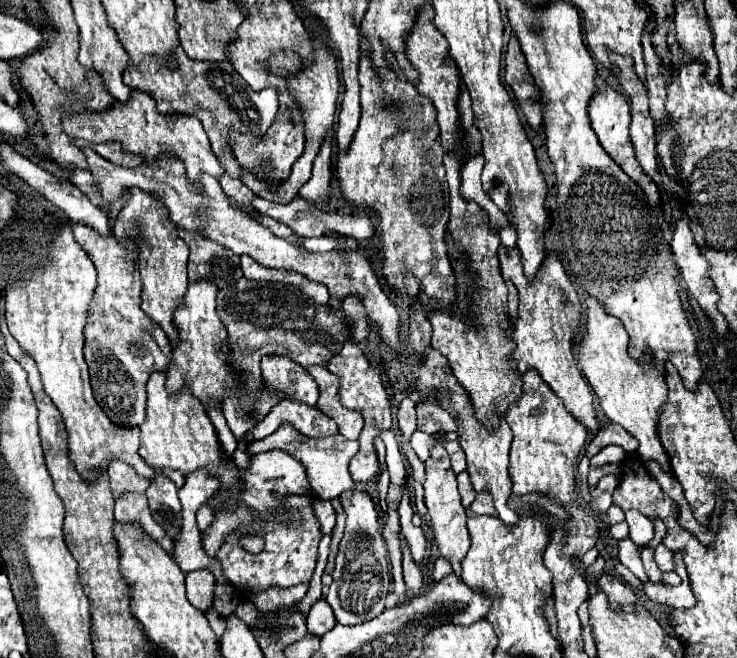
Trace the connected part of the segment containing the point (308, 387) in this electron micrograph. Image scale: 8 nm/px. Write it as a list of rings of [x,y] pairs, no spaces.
[[[272,353],[262,357],[260,367],[262,367],[262,377],[268,383],[268,389],[278,387],[278,391],[282,391],[282,387],[286,387],[286,391],[290,391],[288,399],[298,399],[310,406],[316,406],[320,395],[318,385],[314,383],[310,373],[294,359]]]

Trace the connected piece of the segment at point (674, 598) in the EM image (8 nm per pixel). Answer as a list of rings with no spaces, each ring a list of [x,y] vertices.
[[[682,553],[674,555],[676,561],[676,573],[682,577],[682,583],[673,586],[667,583],[652,583],[650,580],[643,583],[644,593],[654,605],[670,605],[670,607],[692,607],[694,595],[690,591],[690,581],[686,577],[686,569],[682,563]]]

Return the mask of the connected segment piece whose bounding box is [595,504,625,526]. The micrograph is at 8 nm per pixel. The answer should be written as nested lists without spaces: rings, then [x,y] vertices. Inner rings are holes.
[[[614,504],[611,505],[611,507],[606,513],[603,514],[595,513],[595,516],[597,516],[599,519],[601,519],[609,526],[620,523],[625,519],[623,510]]]

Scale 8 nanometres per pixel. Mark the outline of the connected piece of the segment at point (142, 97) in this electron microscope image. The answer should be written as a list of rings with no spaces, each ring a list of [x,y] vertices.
[[[132,89],[128,101],[124,103],[114,101],[108,109],[102,111],[90,111],[90,109],[66,111],[66,115],[62,117],[62,127],[70,137],[82,137],[88,139],[90,143],[116,139],[122,143],[126,151],[142,153],[144,163],[154,163],[162,151],[172,151],[178,159],[184,161],[188,179],[196,179],[200,173],[210,173],[214,177],[224,173],[224,167],[210,149],[210,141],[202,129],[202,123],[198,123],[198,119],[194,119],[192,115],[164,115],[156,111],[154,99],[140,89]]]

